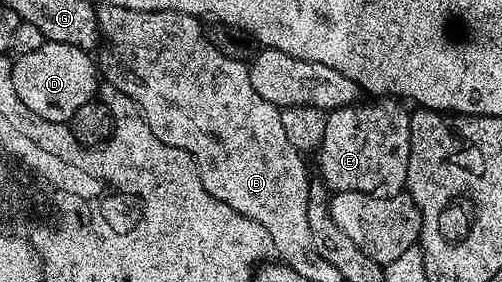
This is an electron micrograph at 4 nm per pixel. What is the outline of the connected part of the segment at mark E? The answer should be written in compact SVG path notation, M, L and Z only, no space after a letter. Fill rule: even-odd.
M395 97L351 103L330 112L325 137L317 152L319 175L328 192L356 191L366 195L397 195L407 186L411 152L411 117Z

